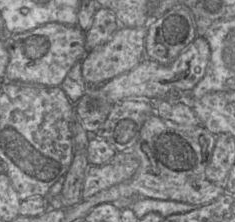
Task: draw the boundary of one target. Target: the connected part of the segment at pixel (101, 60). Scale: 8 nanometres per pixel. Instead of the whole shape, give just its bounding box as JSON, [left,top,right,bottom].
[81,27,147,87]

